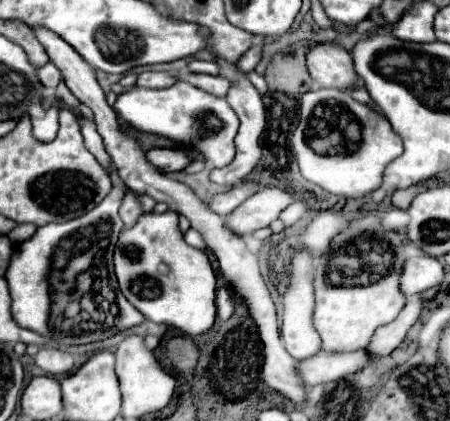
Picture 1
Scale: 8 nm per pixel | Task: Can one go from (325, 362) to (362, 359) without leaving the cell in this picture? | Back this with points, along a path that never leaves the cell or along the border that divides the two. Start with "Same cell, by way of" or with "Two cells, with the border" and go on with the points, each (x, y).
Same cell, by way of (343, 361)

